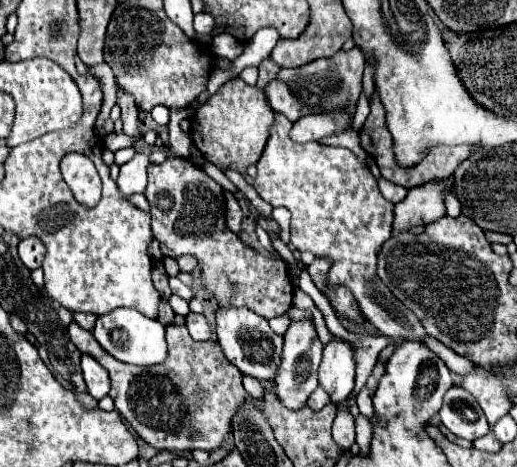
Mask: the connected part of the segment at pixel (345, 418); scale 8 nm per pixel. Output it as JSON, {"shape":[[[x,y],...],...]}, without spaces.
{"shape":[[[338,411],[332,427],[334,441],[344,450],[349,450],[355,442],[355,419],[348,411]]]}

